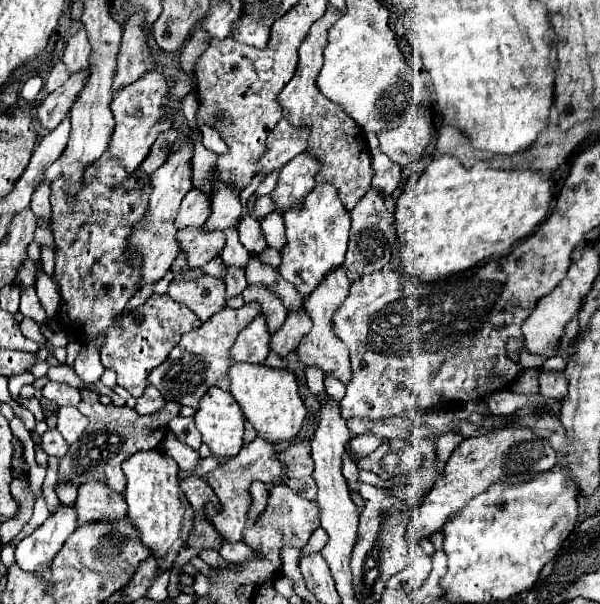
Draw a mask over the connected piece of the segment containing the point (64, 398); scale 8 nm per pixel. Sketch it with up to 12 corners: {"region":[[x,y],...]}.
{"region":[[48,381],[42,395],[58,405],[78,405],[80,391]]}

